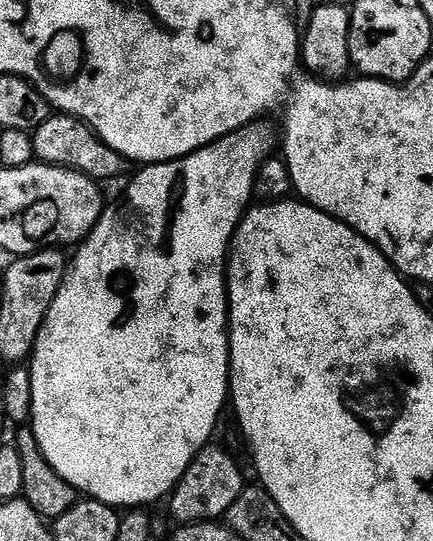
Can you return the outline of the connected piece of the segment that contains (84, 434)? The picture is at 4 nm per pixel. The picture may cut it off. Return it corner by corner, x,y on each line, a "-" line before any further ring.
259,120
250,123
249,126
240,128
236,132
232,132
228,136
224,136
215,142
209,142
204,148
200,148
196,152
192,152
186,158
178,158
174,162
156,162
146,164
141,167
142,170
134,179
131,180
125,189
125,196
133,196
136,198
130,204
138,204
142,208
134,210
134,212
126,212
121,214
117,208
103,209
98,225
91,230
90,235
77,247
78,255
72,258
66,271
66,280
60,284
60,288
56,292
56,300
52,300
52,308
48,308
48,316
42,325
42,331
36,336
34,341
34,353
28,359
28,369
31,376
31,412
32,429
36,440
40,444
40,452
44,452
44,456
48,460
48,464
52,464
52,468
56,468
56,472
64,480
68,480
68,484
72,484
79,495
85,496
87,499
102,502
106,506
115,508
150,508
153,502
158,502
173,494
182,477
188,472
188,468
192,464
192,460
196,460
196,456
207,446
211,445
214,429
218,426
218,417
222,414
222,409
227,409
228,399
230,398
230,327
228,325
228,255
230,252
230,243
234,241
234,233
237,232
239,224
242,222
242,215
246,213
251,205
250,198
255,197
254,181
258,175
258,170
267,158
271,157
276,150
276,130
266,123
266,120

